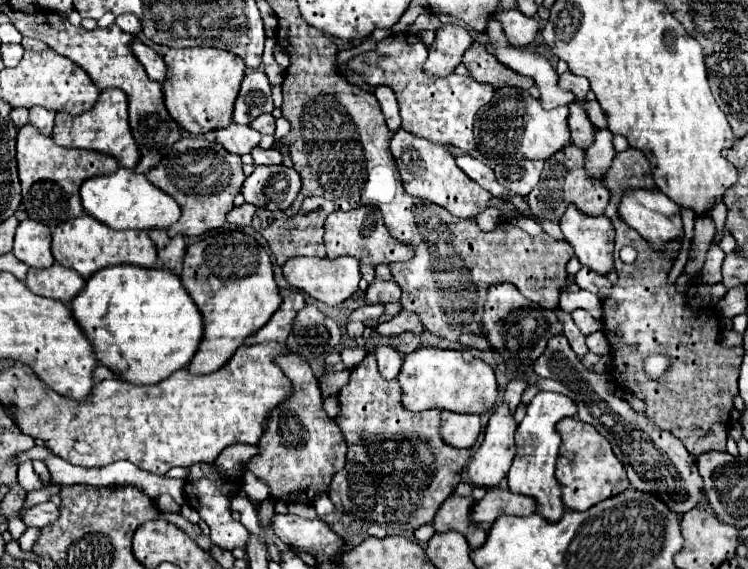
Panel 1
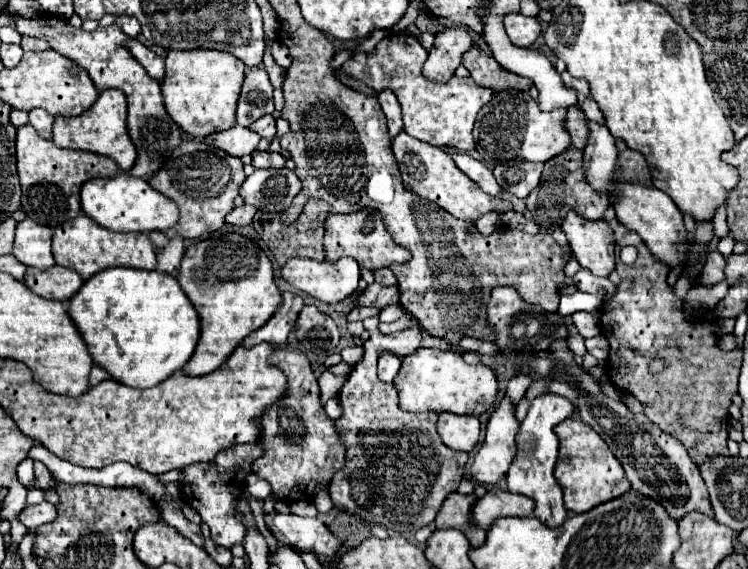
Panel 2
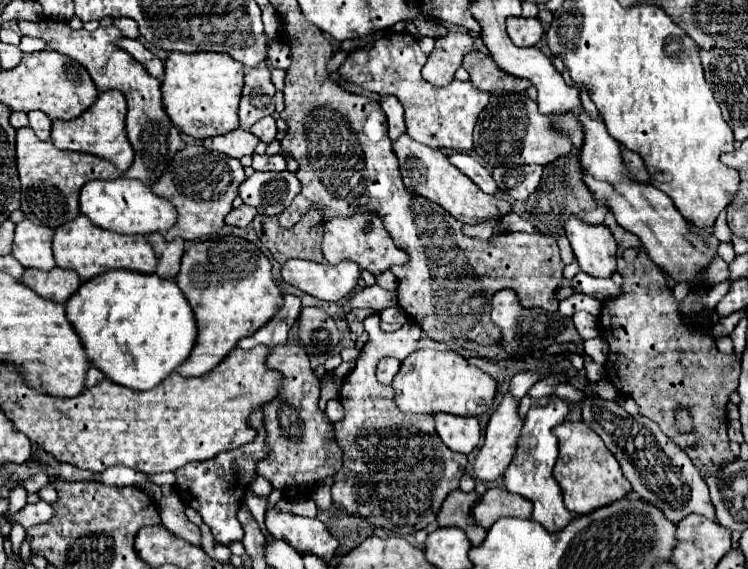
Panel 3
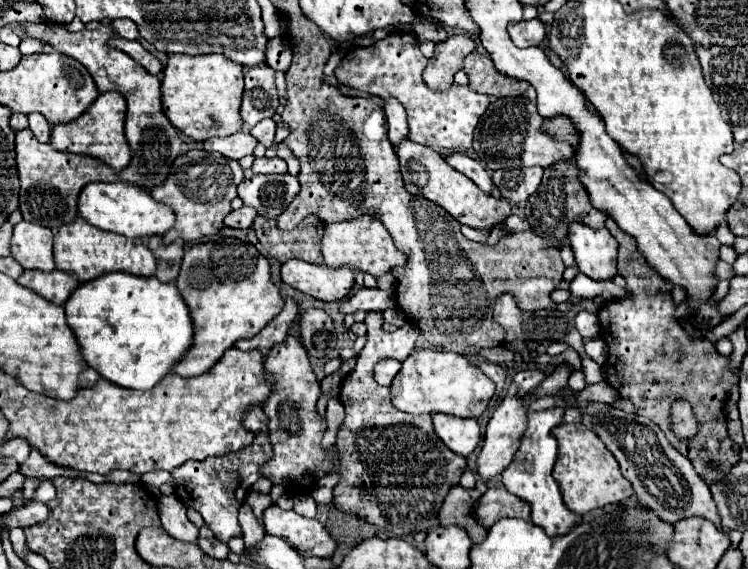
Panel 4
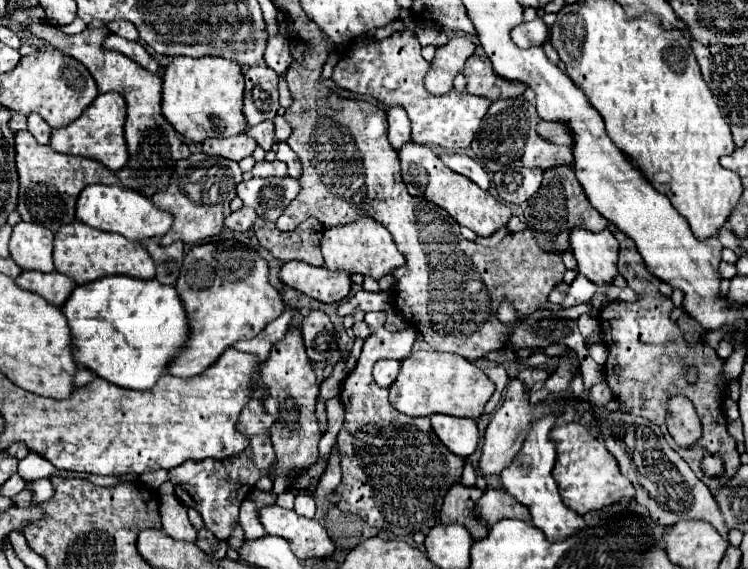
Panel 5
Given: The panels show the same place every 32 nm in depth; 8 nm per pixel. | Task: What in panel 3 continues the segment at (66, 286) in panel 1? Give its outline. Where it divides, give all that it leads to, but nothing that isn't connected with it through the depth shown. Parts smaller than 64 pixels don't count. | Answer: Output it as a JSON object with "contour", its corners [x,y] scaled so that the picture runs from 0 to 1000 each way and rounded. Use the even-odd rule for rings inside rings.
{"contour":[[[37,471],[27,496],[32,496],[32,503],[59,520],[61,527],[75,527],[78,534],[86,534],[107,506],[104,482],[88,478],[86,471],[70,471],[64,478]]]}

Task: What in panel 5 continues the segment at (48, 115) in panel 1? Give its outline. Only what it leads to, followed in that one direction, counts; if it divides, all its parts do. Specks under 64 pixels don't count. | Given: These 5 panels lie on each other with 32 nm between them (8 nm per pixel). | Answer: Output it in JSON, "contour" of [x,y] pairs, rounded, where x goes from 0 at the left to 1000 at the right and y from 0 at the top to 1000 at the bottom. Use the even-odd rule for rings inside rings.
{"contour":[[[40,200],[37,204],[37,232],[51,246],[51,253],[64,253],[70,225],[51,200]]]}

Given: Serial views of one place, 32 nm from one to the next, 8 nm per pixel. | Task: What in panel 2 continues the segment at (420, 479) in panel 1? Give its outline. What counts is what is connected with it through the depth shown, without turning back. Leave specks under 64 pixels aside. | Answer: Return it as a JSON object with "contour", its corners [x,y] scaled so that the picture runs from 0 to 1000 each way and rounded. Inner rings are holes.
{"contour":[[[505,555],[489,559],[487,576],[492,580],[495,594],[487,601],[487,626],[484,633],[471,647],[465,657],[452,703],[457,710],[457,735],[449,738],[449,756],[455,759],[455,777],[463,787],[463,815],[457,830],[449,830],[441,847],[441,872],[449,893],[479,907],[495,921],[516,924],[527,935],[556,935],[564,924],[572,924],[580,917],[591,882],[602,865],[612,861],[612,851],[620,837],[620,819],[626,812],[623,794],[607,794],[604,787],[594,784],[586,759],[583,759],[583,724],[567,724],[567,728],[551,728],[532,717],[532,692],[527,675],[516,675],[505,668],[503,640],[513,617],[523,619],[537,629],[551,622],[560,610],[564,598],[561,573],[540,576],[529,587],[511,587],[505,580]],[[535,763],[540,763],[545,773],[535,773]]]}

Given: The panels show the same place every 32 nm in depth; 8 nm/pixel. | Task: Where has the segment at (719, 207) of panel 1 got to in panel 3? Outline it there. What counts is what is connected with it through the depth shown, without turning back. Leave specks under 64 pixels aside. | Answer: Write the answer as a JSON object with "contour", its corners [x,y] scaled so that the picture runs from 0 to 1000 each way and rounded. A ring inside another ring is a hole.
{"contour":[[[965,373],[965,376],[960,380],[960,387],[957,387],[955,401],[952,401],[952,411],[955,411],[963,425],[979,425],[979,408],[976,408],[976,401],[973,401],[973,394],[971,394],[971,373]]]}

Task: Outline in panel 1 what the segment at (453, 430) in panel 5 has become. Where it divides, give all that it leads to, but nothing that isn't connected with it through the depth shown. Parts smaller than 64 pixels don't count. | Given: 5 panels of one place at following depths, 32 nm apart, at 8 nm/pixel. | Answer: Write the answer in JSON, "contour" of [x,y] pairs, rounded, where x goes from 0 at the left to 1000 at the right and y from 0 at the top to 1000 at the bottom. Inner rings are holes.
{"contour":[[[594,721],[588,728],[588,752],[596,780],[607,787],[631,787],[642,763],[642,735],[636,728],[607,728]]]}

